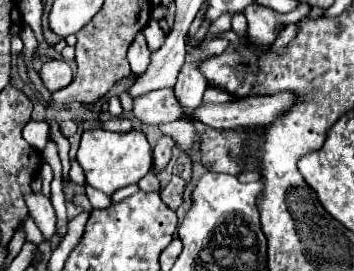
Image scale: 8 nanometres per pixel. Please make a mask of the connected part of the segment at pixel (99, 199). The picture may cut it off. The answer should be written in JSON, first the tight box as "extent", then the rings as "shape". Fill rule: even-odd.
{"extent":[87,185,111,209],"shape":[[[87,185],[87,197],[89,197],[93,209],[105,209],[105,207],[111,205],[111,197],[109,197],[109,195],[97,191],[97,189],[93,189],[93,187],[89,187],[89,185]]]}

